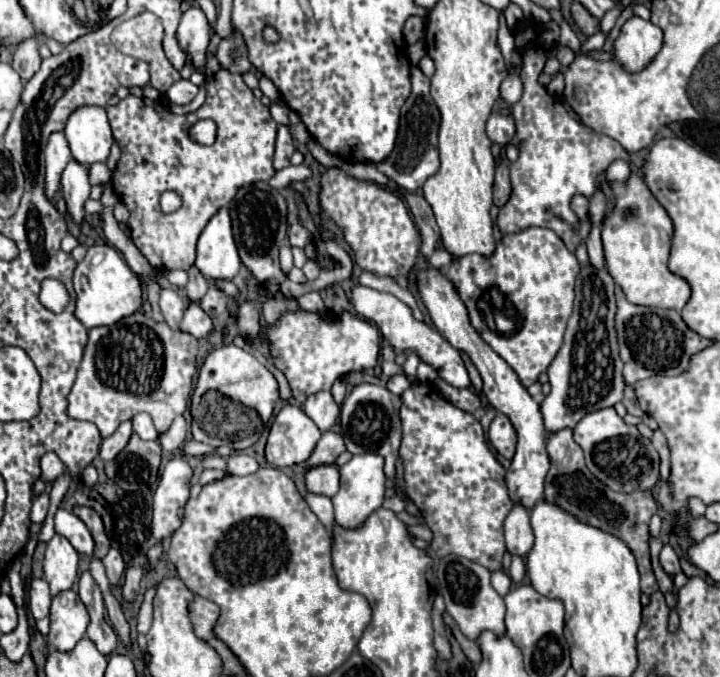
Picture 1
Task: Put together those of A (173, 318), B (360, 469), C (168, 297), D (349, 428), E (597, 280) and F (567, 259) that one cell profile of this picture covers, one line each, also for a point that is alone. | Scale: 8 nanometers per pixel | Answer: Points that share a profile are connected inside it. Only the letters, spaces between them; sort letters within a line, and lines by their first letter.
A C
B
D
E
F

